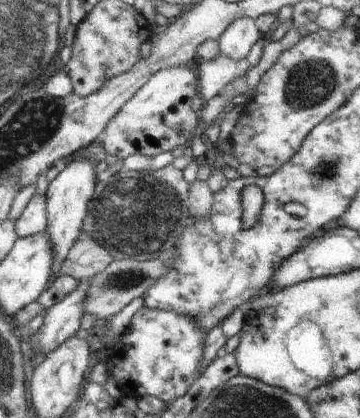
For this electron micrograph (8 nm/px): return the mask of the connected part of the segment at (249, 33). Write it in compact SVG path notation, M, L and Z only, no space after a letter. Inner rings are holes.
M238 18L220 36L218 44L221 54L242 60L250 54L250 49L259 39L262 33L256 28L255 20L252 18Z

